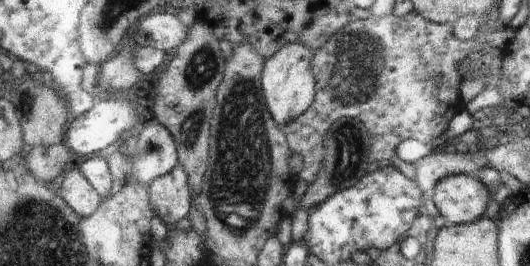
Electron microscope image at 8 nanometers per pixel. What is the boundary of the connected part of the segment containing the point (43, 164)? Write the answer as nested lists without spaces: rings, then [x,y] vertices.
[[[66,145],[34,146],[22,160],[28,171],[42,182],[55,179],[76,165],[73,151],[66,149]]]

